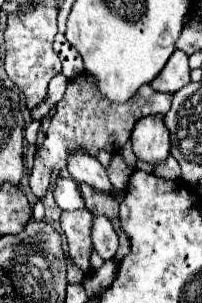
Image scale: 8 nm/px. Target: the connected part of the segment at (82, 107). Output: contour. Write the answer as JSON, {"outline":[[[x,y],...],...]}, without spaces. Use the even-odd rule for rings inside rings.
{"outline":[[[79,74],[79,76],[71,78],[65,96],[57,104],[57,112],[51,118],[49,130],[45,134],[45,140],[35,152],[33,170],[29,174],[29,184],[31,184],[33,194],[37,198],[41,198],[45,194],[45,190],[49,188],[51,170],[59,170],[63,166],[67,168],[67,156],[71,154],[69,148],[73,152],[81,148],[83,152],[87,152],[91,156],[97,156],[97,152],[101,152],[101,150],[117,154],[117,152],[121,152],[121,148],[129,140],[135,122],[145,118],[145,116],[157,116],[157,114],[165,116],[169,112],[171,98],[173,98],[171,94],[157,92],[151,86],[141,86],[133,100],[129,100],[125,104],[111,104],[109,100],[105,100],[99,94],[93,76]]]}

